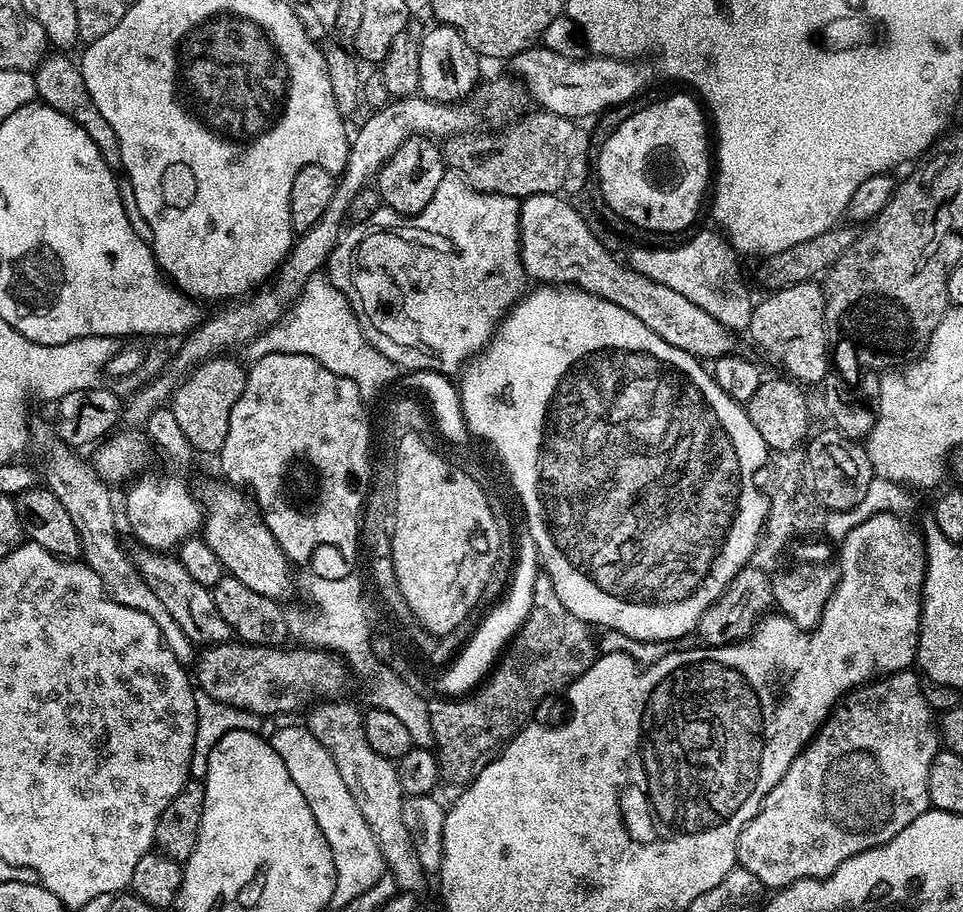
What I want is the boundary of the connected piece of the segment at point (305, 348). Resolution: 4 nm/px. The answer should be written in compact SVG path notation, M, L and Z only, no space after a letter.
M324 274L311 276L300 298L292 301L272 327L249 340L246 351L249 361L261 360L266 354L313 356L319 364L326 366L326 370L334 370L334 374L350 378L365 398L378 395L398 373L397 364L367 340L366 328L357 309L352 308L348 298Z

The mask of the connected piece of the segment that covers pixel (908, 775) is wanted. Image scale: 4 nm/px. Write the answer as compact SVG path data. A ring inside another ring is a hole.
M912 670L894 672L885 675L879 682L869 682L861 687L853 688L847 696L837 703L828 719L821 724L819 732L792 759L786 774L782 774L782 778L776 783L774 790L770 790L770 794L766 794L758 814L754 814L754 818L750 818L750 822L746 822L746 826L736 843L736 858L739 867L750 870L765 889L779 890L788 884L793 884L795 880L818 880L822 876L834 874L834 870L838 870L838 866L842 866L842 862L846 862L871 848L882 848L886 842L894 839L899 832L906 830L906 826L910 826L910 822L914 822L914 818L918 818L922 813L929 811L930 762L934 762L937 752L941 751L942 741L941 734L938 731L937 717L934 715L932 707L928 705L922 691L921 677L915 671L913 672Z

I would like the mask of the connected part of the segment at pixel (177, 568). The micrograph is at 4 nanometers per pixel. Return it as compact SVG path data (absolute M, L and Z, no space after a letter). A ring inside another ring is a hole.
M136 546L136 549L131 549L130 555L132 565L140 571L142 578L150 586L150 590L154 590L154 594L158 594L158 602L162 602L162 606L166 606L167 619L173 620L180 627L180 632L186 639L193 640L194 643L200 644L199 646L227 644L233 639L232 627L224 621L222 614L218 614L218 610L214 606L211 588L202 586L202 582L194 582L194 577L186 570L186 566L182 566L179 558L172 554L154 552L151 548L143 546Z

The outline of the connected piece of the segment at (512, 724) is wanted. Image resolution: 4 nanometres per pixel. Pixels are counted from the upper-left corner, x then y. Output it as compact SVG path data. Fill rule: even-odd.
M540 570L534 578L533 606L529 616L499 657L490 678L485 679L482 686L477 687L467 698L428 700L434 751L436 759L440 761L443 779L452 784L463 785L468 767L472 767L470 772L473 777L482 774L482 770L486 770L486 766L490 766L490 762L494 762L510 741L533 719L532 711L551 692L563 693L579 676L586 674L588 667L598 658L598 636L592 632L595 632L593 625L570 614L566 606L562 606L550 574Z

